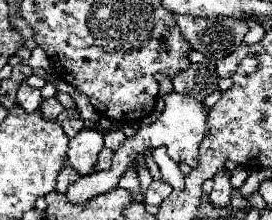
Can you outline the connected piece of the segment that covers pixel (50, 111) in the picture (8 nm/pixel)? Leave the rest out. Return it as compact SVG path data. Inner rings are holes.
M51 97L51 99L45 99L45 101L41 103L41 111L43 111L45 119L53 121L53 119L63 111L63 105L59 103L59 99L57 99L57 97Z

